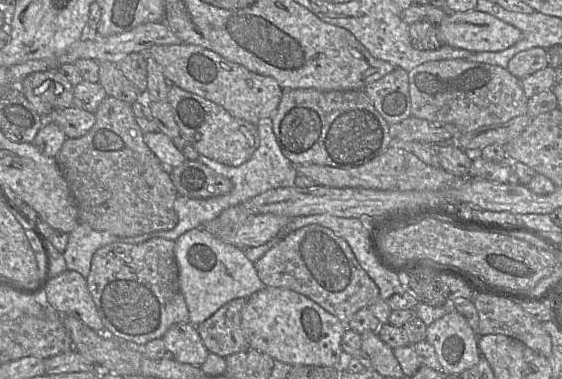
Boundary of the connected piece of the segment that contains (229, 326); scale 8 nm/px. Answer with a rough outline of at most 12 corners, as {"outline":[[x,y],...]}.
{"outline":[[247,298],[231,300],[196,326],[210,353],[250,347],[241,328]]}

